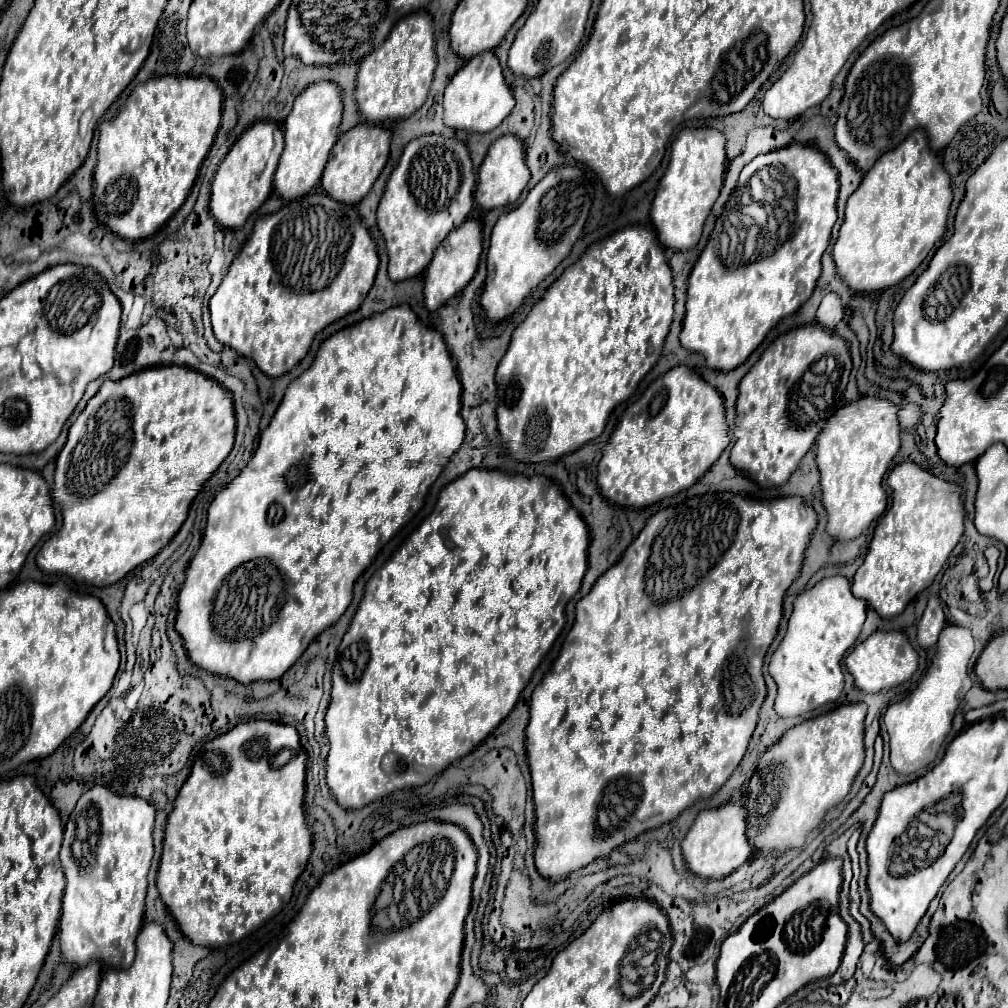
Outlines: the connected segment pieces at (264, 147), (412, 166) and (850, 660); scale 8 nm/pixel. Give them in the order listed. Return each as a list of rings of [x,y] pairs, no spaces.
[[[261,120],[249,126],[233,144],[225,160],[215,172],[211,184],[211,214],[223,228],[241,228],[245,220],[269,198],[273,190],[273,176],[285,148],[285,136],[277,122]]]
[[[427,134],[411,140],[405,146],[397,168],[391,172],[385,184],[385,192],[377,208],[377,226],[387,244],[389,278],[393,282],[409,280],[425,272],[425,268],[429,266],[435,254],[435,248],[447,238],[451,230],[455,230],[459,224],[467,220],[473,208],[473,192],[475,192],[475,174],[473,174],[469,148],[465,142],[455,138],[445,138],[439,134]]]
[[[891,630],[891,632],[873,632],[867,640],[863,640],[853,648],[853,652],[845,658],[845,664],[853,674],[855,686],[859,690],[881,692],[885,688],[893,688],[907,682],[917,672],[919,656],[903,632]]]

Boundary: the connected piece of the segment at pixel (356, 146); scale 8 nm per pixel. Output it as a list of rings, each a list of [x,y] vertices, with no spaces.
[[[357,124],[355,128],[341,134],[323,170],[321,184],[325,192],[333,200],[339,200],[343,204],[361,202],[369,194],[371,186],[375,184],[379,172],[383,170],[389,158],[389,142],[391,142],[391,132],[381,124]]]

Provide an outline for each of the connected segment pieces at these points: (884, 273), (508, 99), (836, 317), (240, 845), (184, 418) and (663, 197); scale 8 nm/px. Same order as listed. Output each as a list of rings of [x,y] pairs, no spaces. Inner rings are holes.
[[[917,128],[903,140],[903,144],[885,152],[873,164],[859,188],[851,194],[851,200],[847,200],[845,220],[841,224],[839,238],[833,248],[833,260],[837,264],[839,276],[855,292],[885,290],[905,280],[927,258],[935,242],[939,242],[945,236],[951,200],[951,178],[943,168],[943,162],[929,148],[927,134],[921,128]]]
[[[481,52],[469,58],[463,68],[451,78],[445,88],[443,108],[445,108],[445,124],[455,130],[465,132],[491,132],[495,130],[513,110],[515,98],[511,88],[505,84],[503,70],[493,52]]]
[[[829,292],[821,300],[821,306],[817,310],[817,322],[819,322],[819,326],[823,326],[827,330],[833,330],[841,322],[843,314],[845,314],[845,308],[843,308],[843,302],[841,302],[839,294]]]
[[[251,720],[237,724],[237,728],[205,742],[195,756],[195,762],[191,766],[191,774],[183,784],[183,790],[179,790],[179,796],[175,800],[173,812],[167,818],[167,828],[165,828],[165,840],[163,840],[163,856],[161,856],[161,866],[157,872],[157,890],[177,920],[181,932],[199,946],[227,946],[239,942],[243,936],[265,924],[269,918],[277,916],[283,906],[289,902],[293,884],[299,878],[299,874],[305,870],[307,860],[311,856],[311,830],[305,820],[305,768],[307,768],[307,752],[301,746],[299,734],[293,726],[287,724],[277,724],[277,722],[267,722],[267,720]]]
[[[155,366],[155,368],[145,368],[139,370],[123,380],[117,382],[105,382],[99,392],[89,400],[85,410],[79,414],[79,418],[71,424],[67,442],[63,450],[57,456],[55,462],[55,484],[53,484],[53,500],[61,506],[61,516],[63,516],[63,526],[59,534],[51,536],[39,550],[37,560],[39,568],[43,572],[63,572],[69,574],[77,582],[87,582],[93,586],[111,586],[125,578],[131,570],[137,566],[145,564],[147,560],[155,558],[167,544],[169,540],[179,532],[183,526],[189,506],[203,488],[203,484],[213,476],[213,472],[221,466],[221,462],[229,456],[231,448],[235,442],[235,408],[233,408],[233,396],[229,390],[225,390],[219,382],[213,378],[195,372],[185,366]]]
[[[685,128],[679,132],[671,144],[669,168],[659,182],[651,206],[651,220],[657,228],[659,240],[665,246],[675,250],[689,250],[699,242],[705,218],[721,194],[725,168],[725,136],[717,128]]]

